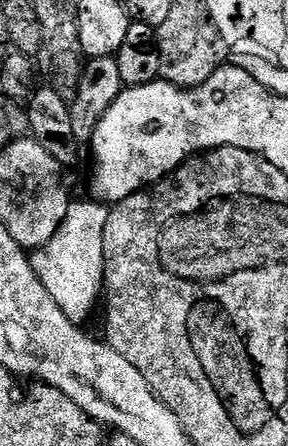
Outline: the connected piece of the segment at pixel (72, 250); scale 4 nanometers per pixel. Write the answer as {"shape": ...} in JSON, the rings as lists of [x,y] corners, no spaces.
{"shape":[[[89,202],[90,204],[71,203],[68,214],[56,230],[52,242],[48,242],[44,247],[37,249],[30,256],[30,264],[34,268],[34,273],[40,278],[40,282],[52,294],[56,306],[64,310],[64,314],[70,320],[83,322],[94,312],[94,307],[99,307],[100,297],[104,292],[104,277],[106,274],[106,263],[104,262],[104,226],[110,217],[110,208],[101,202]]]}

